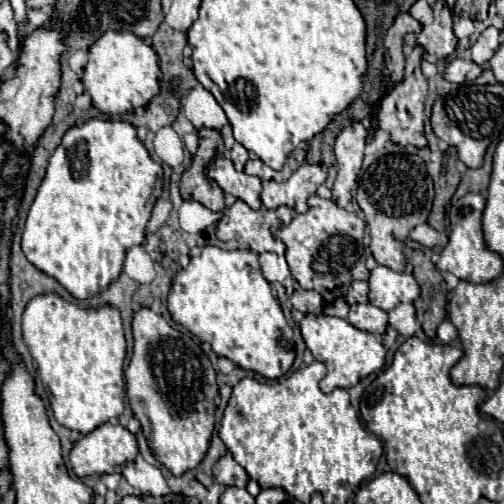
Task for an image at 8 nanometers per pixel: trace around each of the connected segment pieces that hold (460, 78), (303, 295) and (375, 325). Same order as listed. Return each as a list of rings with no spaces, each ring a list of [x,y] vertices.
[[[453,59],[449,61],[449,65],[445,67],[445,79],[449,83],[465,83],[465,81],[473,81],[481,75],[481,67],[473,61],[465,61],[465,59]]]
[[[299,289],[291,295],[291,303],[297,311],[309,315],[317,315],[319,311],[323,311],[323,297],[317,293],[317,291],[305,291],[305,289]]]
[[[365,303],[365,305],[351,305],[349,309],[349,323],[355,325],[357,329],[375,333],[375,335],[383,335],[389,323],[389,317],[383,309]]]

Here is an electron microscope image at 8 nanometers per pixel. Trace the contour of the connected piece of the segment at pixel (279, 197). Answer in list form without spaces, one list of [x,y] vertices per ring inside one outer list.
[[[303,163],[285,183],[265,183],[267,187],[261,193],[261,201],[265,205],[265,197],[269,205],[287,205],[295,213],[307,211],[307,197],[311,197],[319,185],[325,183],[327,173],[321,165]]]

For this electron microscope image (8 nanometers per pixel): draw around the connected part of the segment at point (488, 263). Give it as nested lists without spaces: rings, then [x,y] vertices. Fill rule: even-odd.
[[[467,193],[451,207],[449,211],[451,233],[449,233],[449,243],[441,251],[437,261],[439,271],[449,271],[459,279],[471,281],[471,283],[487,283],[491,279],[497,279],[503,273],[503,259],[495,251],[491,251],[483,239],[483,229],[481,229],[483,209],[485,209],[485,197],[479,193]]]

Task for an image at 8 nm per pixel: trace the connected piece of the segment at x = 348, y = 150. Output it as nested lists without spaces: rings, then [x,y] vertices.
[[[353,123],[345,127],[336,138],[334,154],[336,158],[337,179],[333,187],[333,201],[339,207],[347,207],[353,197],[353,189],[357,185],[357,177],[363,163],[367,131],[361,123]]]

